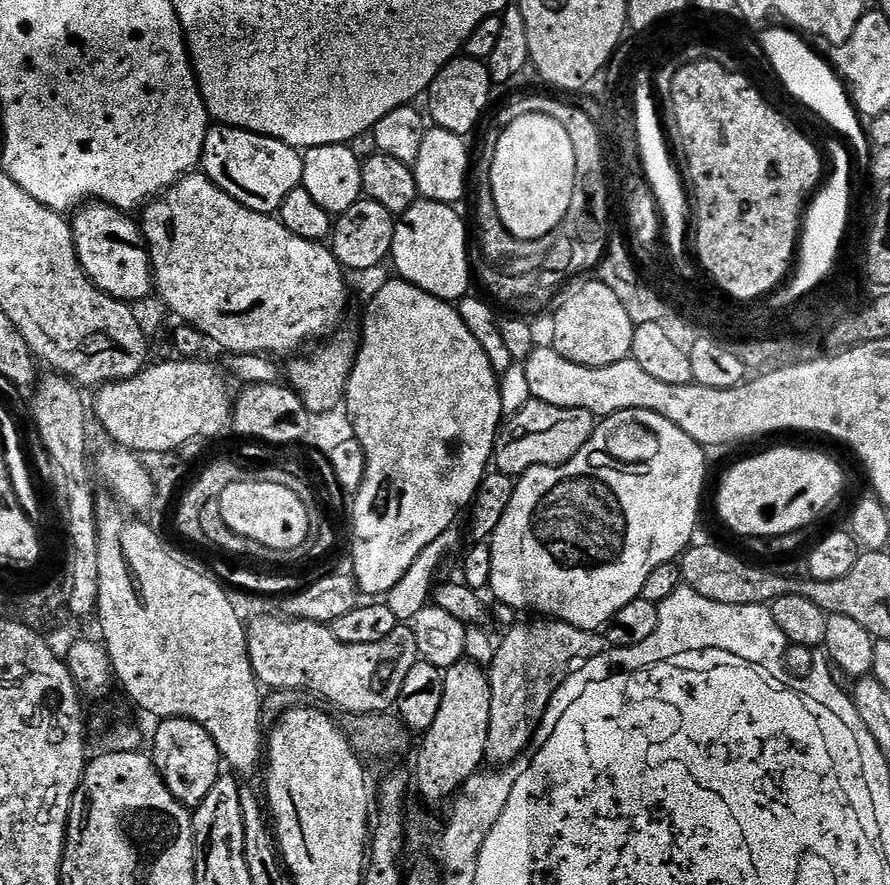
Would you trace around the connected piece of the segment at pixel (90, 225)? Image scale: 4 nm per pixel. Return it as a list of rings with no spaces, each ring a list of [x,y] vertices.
[[[88,202],[71,217],[70,223],[80,265],[94,286],[115,300],[133,302],[153,295],[154,281],[152,259],[148,256],[148,245],[141,225],[128,220],[128,216],[127,211],[109,204]]]

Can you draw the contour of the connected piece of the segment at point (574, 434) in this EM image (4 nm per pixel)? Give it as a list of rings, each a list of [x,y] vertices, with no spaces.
[[[529,400],[522,410],[503,421],[496,437],[494,468],[511,478],[519,478],[533,468],[550,468],[565,464],[596,431],[598,420],[590,410],[550,406],[541,400]]]

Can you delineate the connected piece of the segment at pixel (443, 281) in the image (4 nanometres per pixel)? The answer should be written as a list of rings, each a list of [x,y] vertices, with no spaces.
[[[419,199],[396,221],[391,263],[396,263],[399,279],[429,292],[440,300],[459,302],[469,295],[468,232],[455,207]]]

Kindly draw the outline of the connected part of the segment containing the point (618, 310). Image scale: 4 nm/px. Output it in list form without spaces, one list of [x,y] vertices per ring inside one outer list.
[[[592,278],[589,284],[582,285],[561,302],[556,321],[552,324],[550,344],[558,354],[562,354],[562,358],[575,364],[591,368],[610,366],[631,357],[635,329],[636,325],[630,322],[630,314],[626,314],[614,290],[600,279]]]

